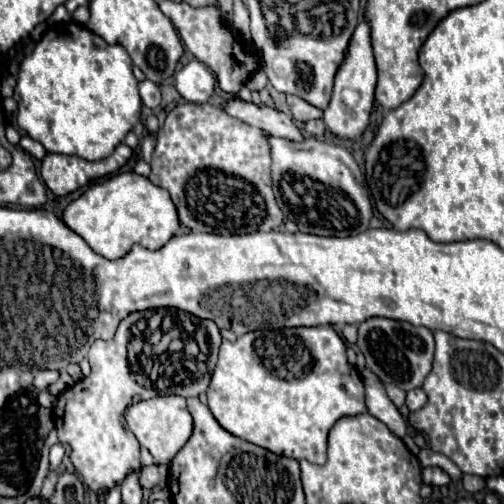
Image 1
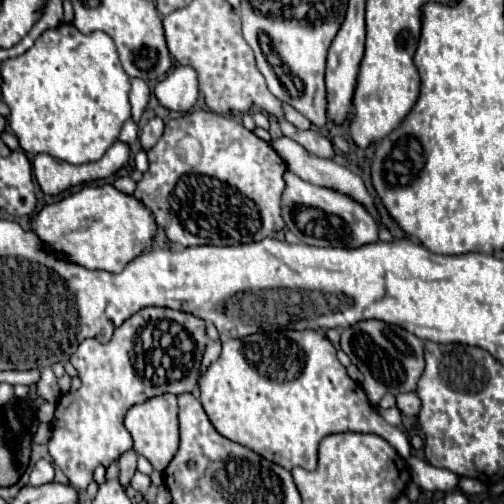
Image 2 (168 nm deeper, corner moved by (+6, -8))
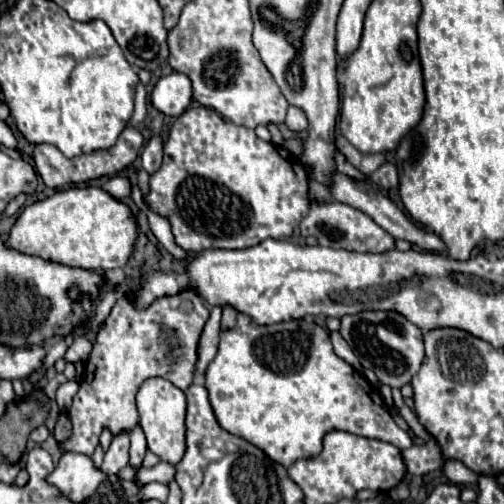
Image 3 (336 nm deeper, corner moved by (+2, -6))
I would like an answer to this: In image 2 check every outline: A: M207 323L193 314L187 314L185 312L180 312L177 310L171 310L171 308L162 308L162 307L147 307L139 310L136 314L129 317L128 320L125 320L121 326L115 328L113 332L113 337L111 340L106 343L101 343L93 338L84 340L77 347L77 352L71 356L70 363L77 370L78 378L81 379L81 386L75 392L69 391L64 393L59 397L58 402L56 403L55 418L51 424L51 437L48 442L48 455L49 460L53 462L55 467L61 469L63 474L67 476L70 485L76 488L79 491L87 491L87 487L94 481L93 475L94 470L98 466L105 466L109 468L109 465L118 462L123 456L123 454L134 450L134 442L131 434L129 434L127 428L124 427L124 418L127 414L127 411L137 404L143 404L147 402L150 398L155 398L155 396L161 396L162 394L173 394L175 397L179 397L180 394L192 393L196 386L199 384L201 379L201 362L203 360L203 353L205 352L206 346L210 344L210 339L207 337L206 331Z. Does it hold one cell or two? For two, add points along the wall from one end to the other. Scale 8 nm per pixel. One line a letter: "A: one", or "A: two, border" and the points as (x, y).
A: one

